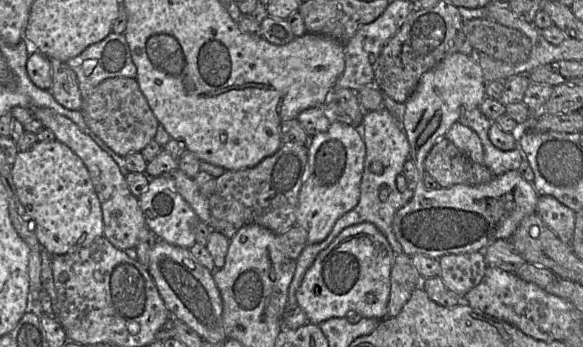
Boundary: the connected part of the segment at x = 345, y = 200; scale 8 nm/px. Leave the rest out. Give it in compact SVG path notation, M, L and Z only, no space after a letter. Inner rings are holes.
M333 120L326 132L311 136L306 176L299 193L296 218L296 224L307 233L308 244L323 241L335 222L358 204L365 157L366 145L360 128L355 125Z

